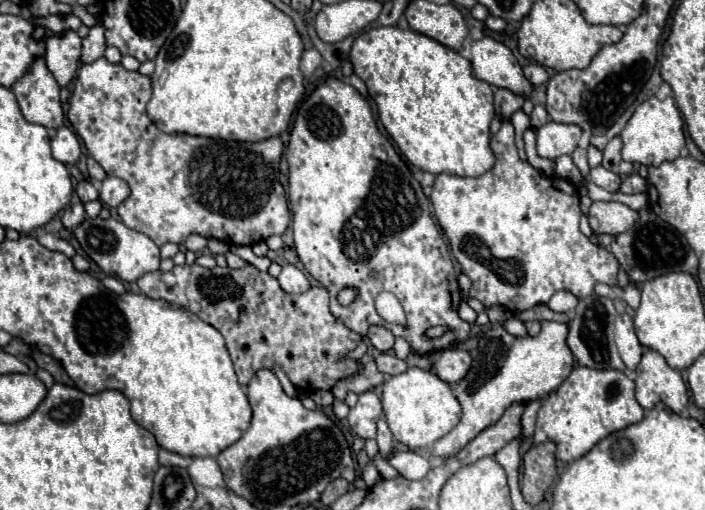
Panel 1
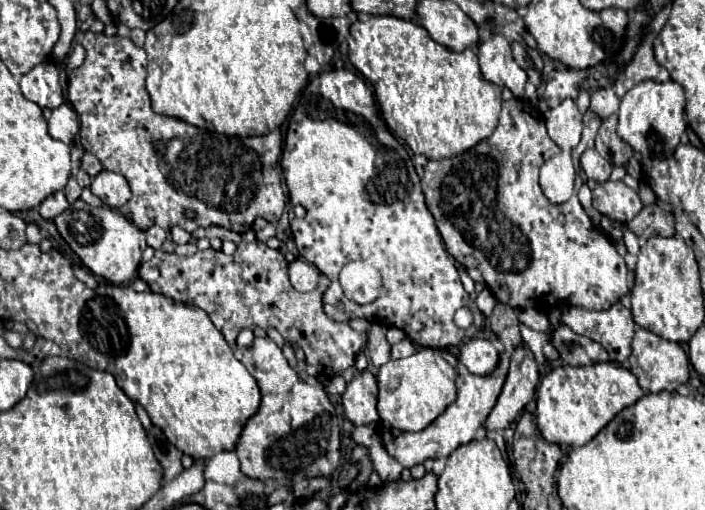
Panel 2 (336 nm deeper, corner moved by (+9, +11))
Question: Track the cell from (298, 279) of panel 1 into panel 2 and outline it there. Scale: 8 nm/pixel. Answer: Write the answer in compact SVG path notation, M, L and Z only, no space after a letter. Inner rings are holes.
M295 259L289 263L289 279L293 289L305 293L313 291L319 285L319 271L305 259Z

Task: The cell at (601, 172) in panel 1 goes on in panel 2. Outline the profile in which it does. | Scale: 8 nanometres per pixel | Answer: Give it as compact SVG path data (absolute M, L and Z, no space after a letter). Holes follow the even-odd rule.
M587 149L579 161L581 161L581 169L585 171L585 175L589 179L595 179L595 181L607 181L609 179L611 163L607 159L603 159L595 149Z

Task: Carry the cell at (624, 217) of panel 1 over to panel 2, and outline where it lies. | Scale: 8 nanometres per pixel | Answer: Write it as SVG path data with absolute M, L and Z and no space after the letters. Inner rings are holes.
M603 181L593 189L593 207L609 219L631 221L643 205L637 191L623 181Z

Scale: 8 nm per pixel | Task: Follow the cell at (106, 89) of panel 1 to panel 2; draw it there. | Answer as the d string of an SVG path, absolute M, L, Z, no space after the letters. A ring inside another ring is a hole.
M87 31L83 35L83 47L85 47L85 61L83 65L79 65L77 69L73 69L71 73L71 79L69 79L69 101L75 109L75 113L79 115L79 135L81 135L81 143L83 147L93 153L99 163L103 165L103 169L109 169L109 171L115 171L119 175L123 175L131 187L131 193L133 197L127 201L127 205L123 207L123 211L129 215L129 219L139 225L139 229L149 229L153 225L169 231L171 227L181 227L185 229L187 233L191 233L193 229L197 227L209 227L209 225L219 225L219 227L225 227L225 229L231 229L231 231L237 231L237 233L245 233L247 229L251 229L253 221L257 217L265 217L267 221L277 221L283 213L283 207L285 207L285 201L283 201L283 189L281 189L281 183L279 183L279 177L277 177L277 159L279 159L279 153L281 153L281 133L275 129L267 135L261 135L261 137L229 137L229 135L221 135L221 133L215 133L215 131L207 131L207 129L195 129L191 131L191 125L187 125L185 121L181 119L173 119L173 117L163 117L159 115L153 105L151 105L151 99L149 99L149 93L145 89L145 63L147 63L147 57L145 57L145 51L137 45L133 45L131 39L127 37L119 37L119 35L105 35L105 33L93 33L93 31ZM185 211L193 211L195 213L195 219L187 219L183 213Z

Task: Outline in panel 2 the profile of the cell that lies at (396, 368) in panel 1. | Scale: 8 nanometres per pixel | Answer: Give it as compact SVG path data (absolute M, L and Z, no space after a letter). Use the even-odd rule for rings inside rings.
M403 339L395 345L391 345L391 357L393 359L401 359L401 357L409 357L415 353L415 345L409 339Z

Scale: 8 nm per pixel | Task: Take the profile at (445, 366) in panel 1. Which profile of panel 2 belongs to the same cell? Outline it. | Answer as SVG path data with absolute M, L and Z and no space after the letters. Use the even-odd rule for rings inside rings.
M471 339L463 345L459 361L467 367L469 373L487 375L495 371L499 363L499 351L489 339Z

